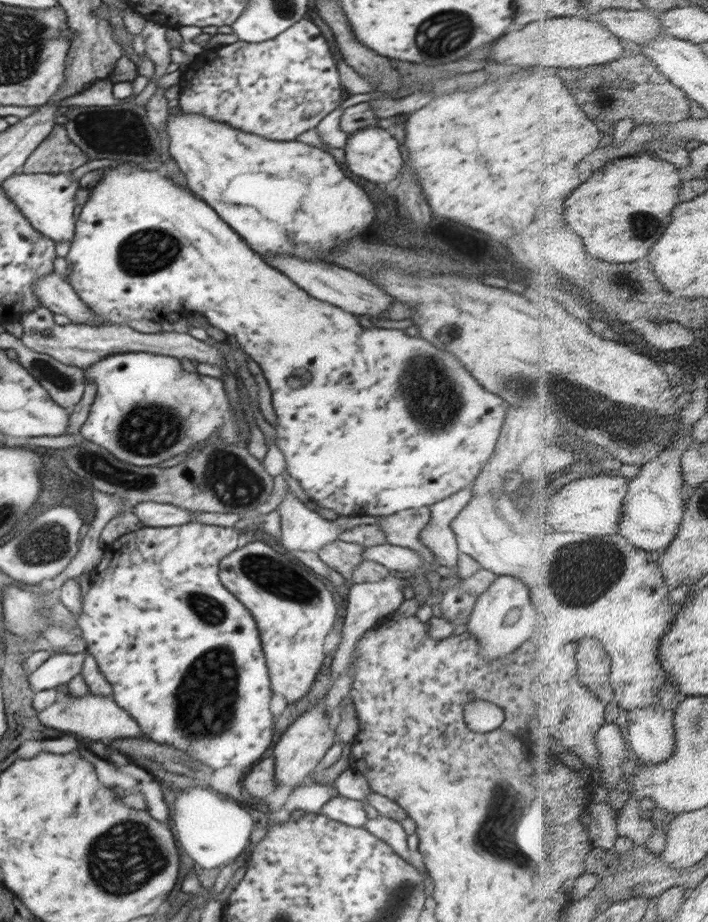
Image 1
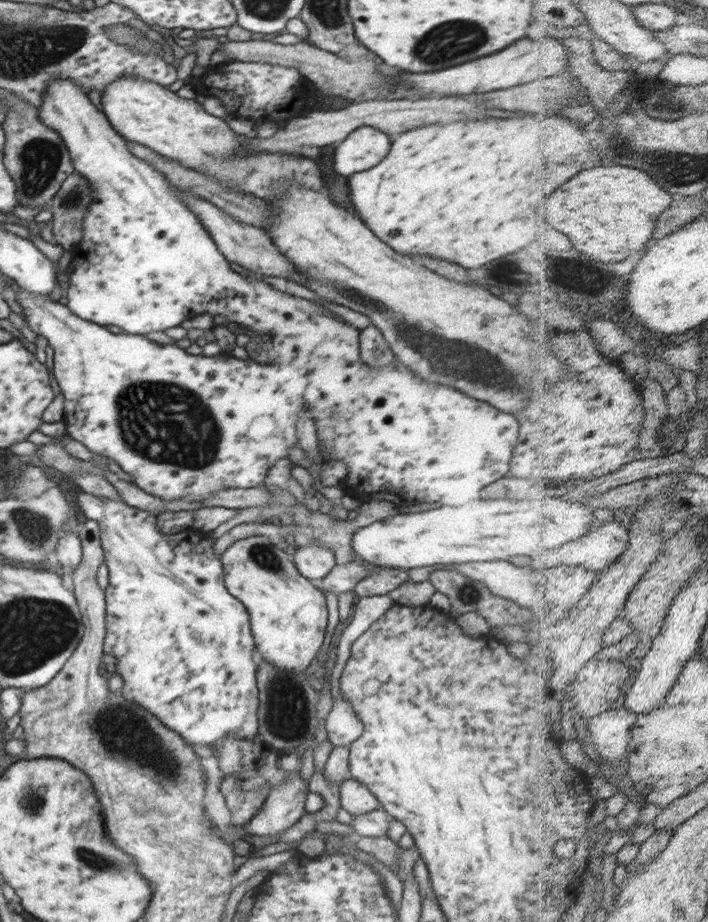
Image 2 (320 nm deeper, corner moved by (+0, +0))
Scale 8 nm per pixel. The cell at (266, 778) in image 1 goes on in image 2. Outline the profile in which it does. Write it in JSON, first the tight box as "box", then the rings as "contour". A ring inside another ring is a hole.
{"box":[221,776,267,828],"contour":[[[237,776],[224,778],[221,784],[221,793],[224,795],[226,806],[231,812],[231,819],[238,828],[246,824],[267,799],[265,788],[260,790],[241,790],[236,784]]]}

